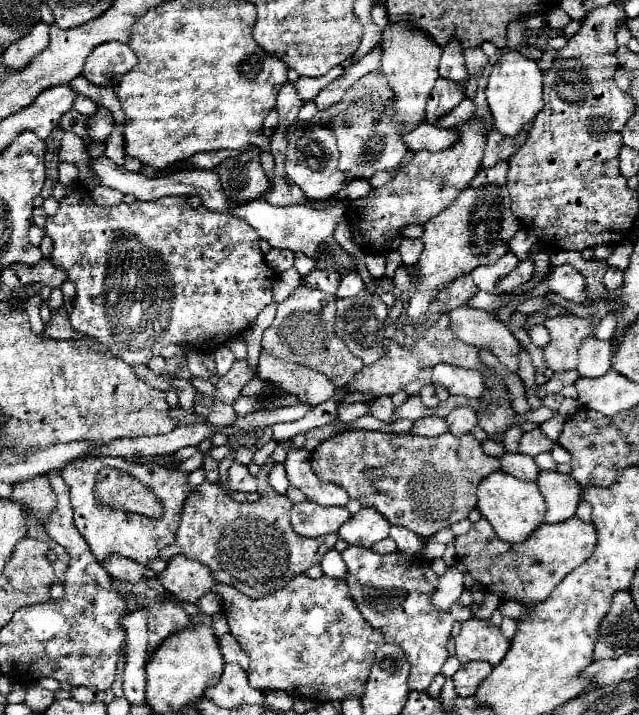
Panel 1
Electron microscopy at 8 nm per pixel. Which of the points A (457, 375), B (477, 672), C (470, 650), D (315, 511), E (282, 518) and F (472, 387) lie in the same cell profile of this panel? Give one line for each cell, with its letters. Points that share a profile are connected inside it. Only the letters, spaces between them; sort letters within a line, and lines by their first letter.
A F
B
C
D
E

